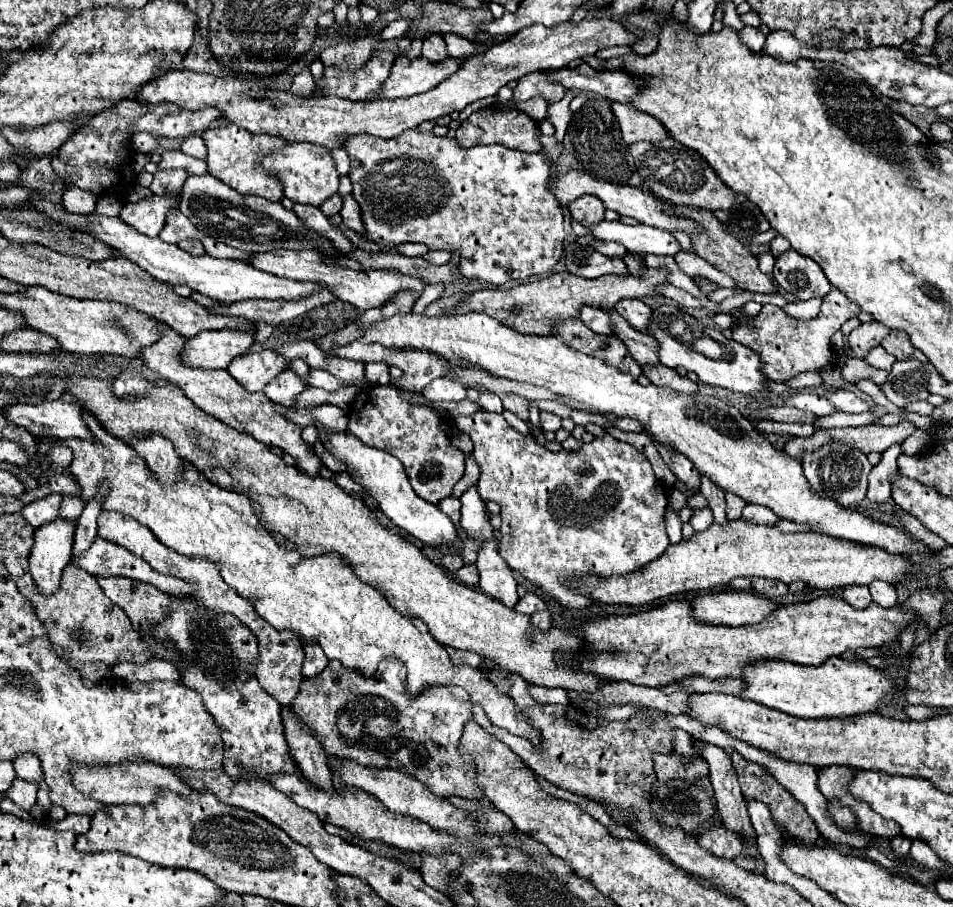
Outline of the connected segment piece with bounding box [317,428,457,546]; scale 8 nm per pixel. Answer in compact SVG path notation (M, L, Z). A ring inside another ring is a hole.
M317 428L317 430L319 430L319 438L321 438L323 446L349 468L351 478L355 482L359 482L363 488L367 488L367 492L379 502L379 508L383 510L383 514L389 516L401 530L409 532L411 536L415 536L421 542L431 544L431 546L453 546L457 542L457 530L455 530L453 522L435 504L431 504L415 494L415 490L411 488L409 478L403 470L403 464L399 460L395 460L391 454L385 454L383 450L365 446L363 442L355 440L355 436L351 436L351 434L345 434L345 432L327 434L321 428Z

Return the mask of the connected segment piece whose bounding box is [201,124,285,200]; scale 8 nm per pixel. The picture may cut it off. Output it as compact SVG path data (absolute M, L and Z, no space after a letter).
M227 124L223 128L213 128L213 130L205 130L201 134L201 138L205 140L207 148L209 148L209 156L207 156L207 166L209 166L209 174L217 176L219 180L223 180L225 184L229 184L231 188L243 192L243 194L253 194L253 196L263 196L267 200L281 200L283 198L283 190L279 190L279 182L271 182L271 178L263 178L263 174L259 174L259 170L255 170L255 158L259 158L259 154L265 154L267 150L275 150L275 146L283 146L283 138L279 136L267 136L267 134L251 134L249 130L239 128L237 124Z

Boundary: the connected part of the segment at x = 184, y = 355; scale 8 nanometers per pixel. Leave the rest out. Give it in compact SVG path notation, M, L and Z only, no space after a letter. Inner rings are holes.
M217 330L217 332L199 332L193 340L185 342L181 350L181 362L191 368L227 368L235 356L245 354L253 344L253 334L241 334L237 330Z

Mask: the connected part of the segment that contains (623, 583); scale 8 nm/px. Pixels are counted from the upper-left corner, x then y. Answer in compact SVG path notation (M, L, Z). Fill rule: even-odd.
M735 520L723 526L711 524L707 530L695 532L689 540L671 544L661 558L631 574L615 578L585 578L575 586L601 604L643 606L671 594L709 592L717 586L725 586L737 576L761 576L781 580L785 584L803 580L813 588L831 590L849 584L869 584L871 580L897 584L909 570L911 564L907 558L887 554L877 546L859 546L857 542L843 542L841 538L815 532L783 534L773 526Z

